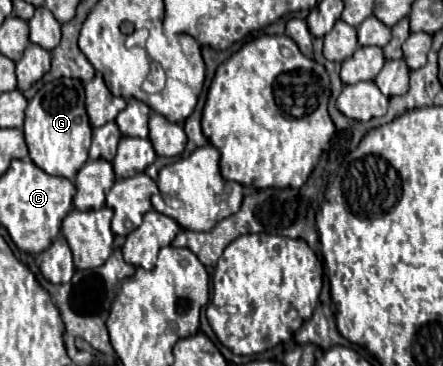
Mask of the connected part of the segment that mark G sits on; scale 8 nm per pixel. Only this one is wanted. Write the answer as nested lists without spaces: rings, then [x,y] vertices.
[[[57,79],[47,83],[25,111],[25,141],[31,161],[49,175],[75,179],[81,165],[87,161],[91,145],[91,125],[85,113],[83,83],[73,79]]]

